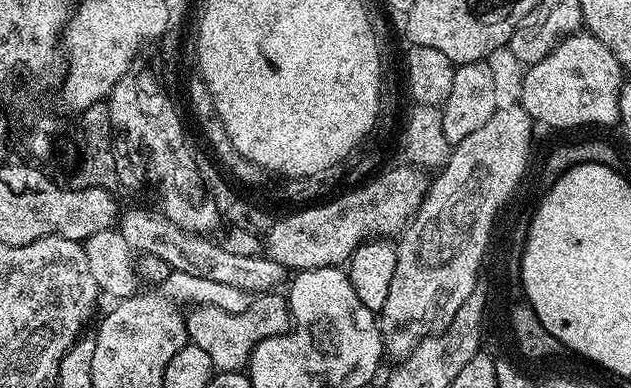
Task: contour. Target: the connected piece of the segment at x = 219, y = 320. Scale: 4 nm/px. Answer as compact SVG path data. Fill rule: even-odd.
M260 294L252 304L241 312L227 312L213 304L195 305L187 313L188 338L191 343L202 346L210 354L210 362L222 372L238 372L248 367L248 359L262 342L271 336L281 336L290 327L288 302L280 294Z

